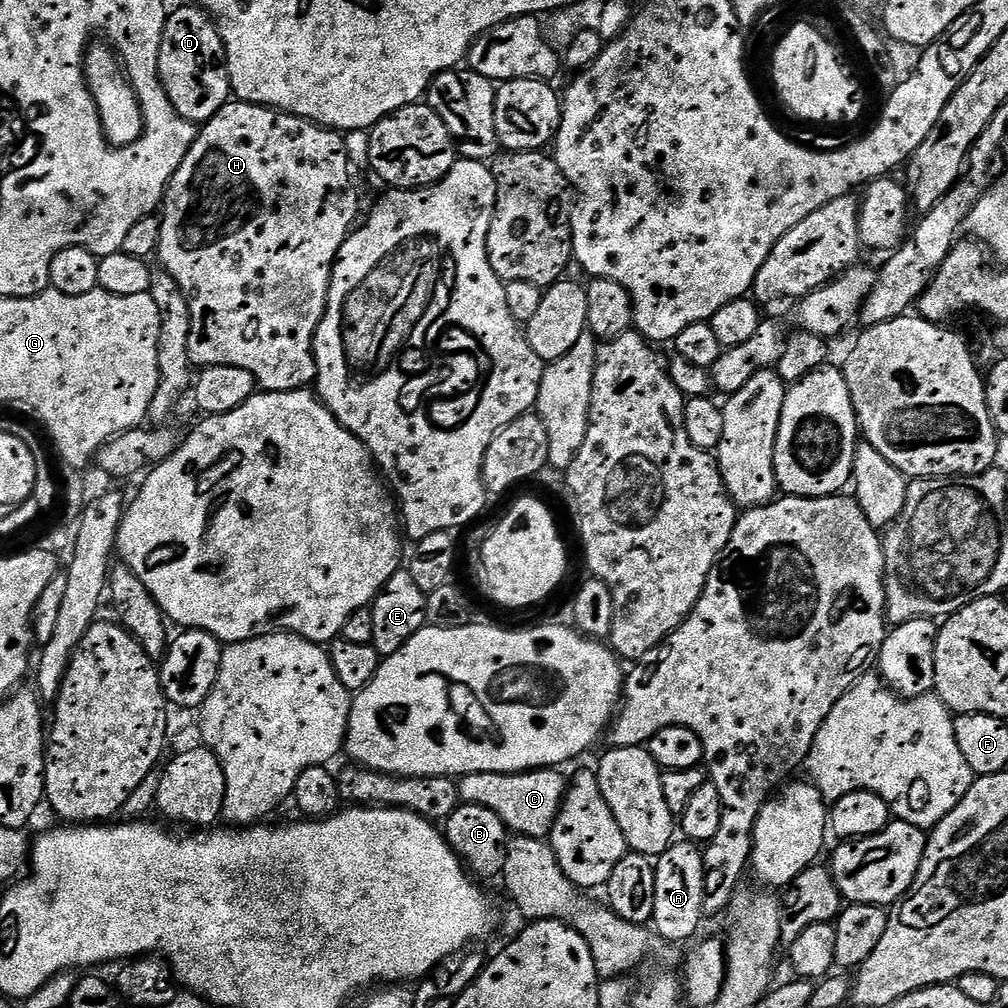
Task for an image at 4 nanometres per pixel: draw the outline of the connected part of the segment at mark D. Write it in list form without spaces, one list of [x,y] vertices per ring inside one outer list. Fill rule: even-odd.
[[[199,6],[193,8],[180,8],[169,11],[168,21],[162,34],[162,46],[158,58],[160,81],[178,114],[186,118],[191,124],[203,126],[207,120],[214,118],[222,106],[229,103],[233,95],[232,79],[228,73],[228,55],[226,46],[222,42],[222,34],[216,28],[216,21]]]

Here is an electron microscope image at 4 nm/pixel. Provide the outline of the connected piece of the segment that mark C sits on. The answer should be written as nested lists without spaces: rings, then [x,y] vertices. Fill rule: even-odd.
[[[535,768],[532,772],[479,772],[459,777],[460,798],[465,804],[486,806],[494,810],[509,833],[547,837],[552,831],[564,801],[566,776],[556,768]]]

